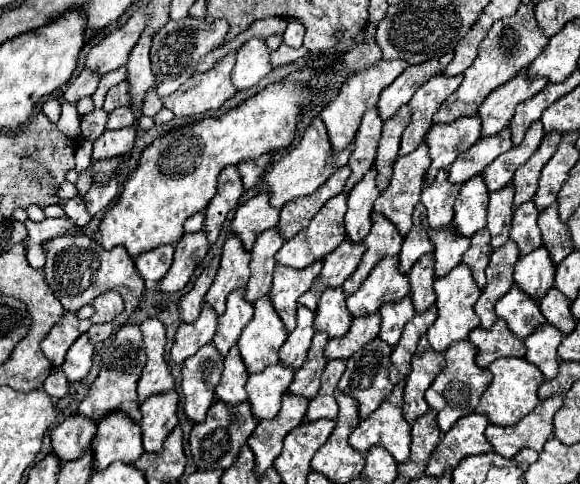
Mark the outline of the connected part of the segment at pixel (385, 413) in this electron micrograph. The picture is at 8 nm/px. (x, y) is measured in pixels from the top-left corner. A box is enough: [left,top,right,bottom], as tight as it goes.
[349,380,411,462]

